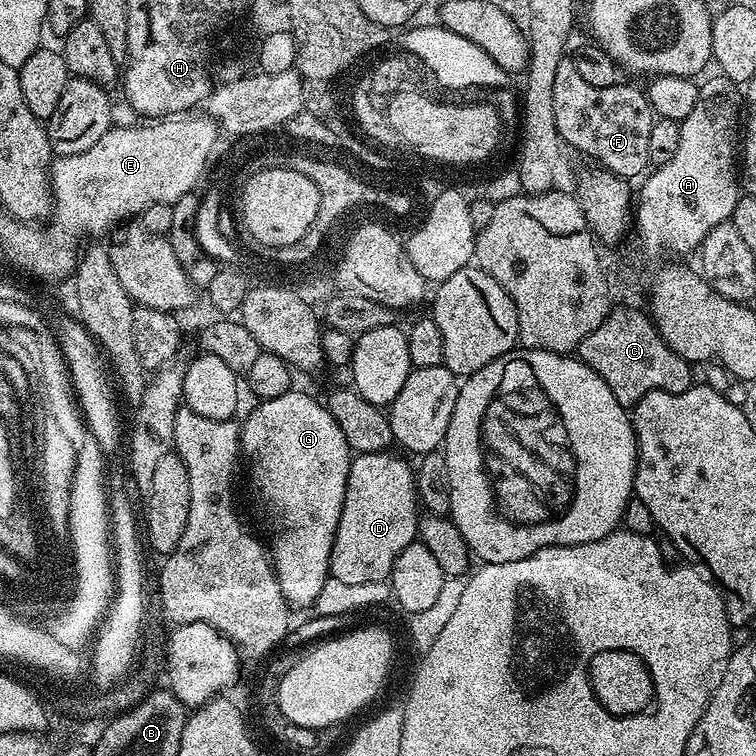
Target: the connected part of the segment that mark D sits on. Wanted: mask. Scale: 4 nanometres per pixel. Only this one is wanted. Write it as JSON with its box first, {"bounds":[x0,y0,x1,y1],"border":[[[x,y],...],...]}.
{"bounds":[330,451,418,585],"border":[[[391,451],[378,453],[362,452],[352,461],[350,474],[346,482],[346,498],[342,506],[342,518],[338,522],[338,530],[336,531],[334,546],[332,547],[332,567],[330,569],[330,576],[334,579],[341,582],[348,582],[351,585],[361,585],[364,582],[387,581],[392,575],[392,567],[398,558],[398,554],[402,554],[402,550],[406,550],[406,546],[410,546],[417,539],[418,513],[416,514],[416,508],[418,509],[418,497],[416,495],[416,474],[413,465],[411,463],[408,465],[407,462],[403,460],[403,458],[405,459],[403,455],[400,455],[401,457],[392,455],[393,453]]]}

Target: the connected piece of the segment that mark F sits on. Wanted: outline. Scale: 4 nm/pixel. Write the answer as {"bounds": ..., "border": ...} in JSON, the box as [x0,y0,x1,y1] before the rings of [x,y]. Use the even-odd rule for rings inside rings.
{"bounds":[554,58,654,178],"border":[[[571,58],[558,62],[558,74],[554,74],[554,122],[558,126],[558,134],[565,145],[568,144],[584,156],[589,156],[606,172],[613,172],[621,178],[643,177],[644,167],[650,161],[650,130],[654,123],[654,113],[647,95],[640,92],[632,84],[621,82],[609,88],[589,86],[578,74],[578,66],[574,66]]]}

